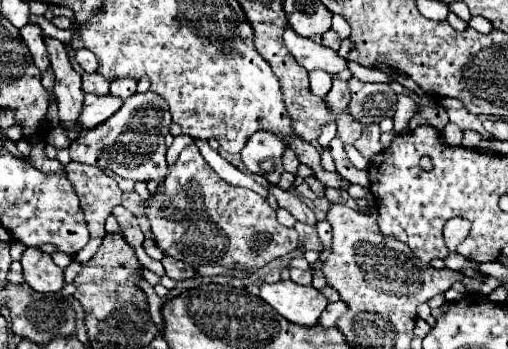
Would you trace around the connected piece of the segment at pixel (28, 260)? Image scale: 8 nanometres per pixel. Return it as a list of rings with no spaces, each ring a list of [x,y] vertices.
[[[27,247],[23,257],[23,277],[25,283],[39,291],[39,293],[55,293],[61,291],[63,281],[63,269],[53,263],[53,257],[49,253],[43,253],[39,247]]]

